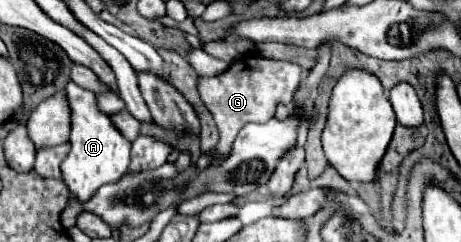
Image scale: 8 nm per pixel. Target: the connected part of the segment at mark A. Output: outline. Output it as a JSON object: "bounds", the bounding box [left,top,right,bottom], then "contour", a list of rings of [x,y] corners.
{"bounds":[62,83,130,201],"contour":[[[76,83],[66,85],[66,97],[72,113],[72,133],[70,133],[70,153],[62,163],[62,177],[70,193],[80,201],[88,201],[98,187],[118,181],[128,171],[130,165],[130,141],[118,133],[110,115],[98,109],[96,95],[78,87]]]}

